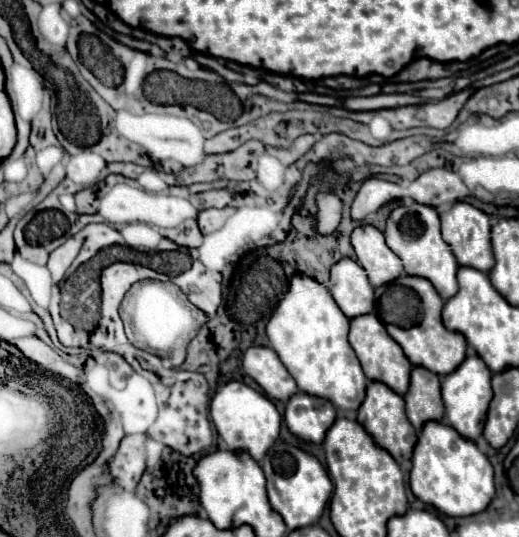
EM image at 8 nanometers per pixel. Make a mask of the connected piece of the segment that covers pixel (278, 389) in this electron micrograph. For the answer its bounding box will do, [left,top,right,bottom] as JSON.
[243,347,297,401]

